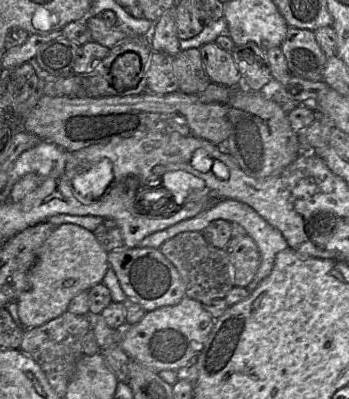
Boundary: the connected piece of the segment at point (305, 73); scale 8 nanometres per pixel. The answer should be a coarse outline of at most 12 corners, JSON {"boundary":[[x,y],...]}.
{"boundary":[[288,27],[280,48],[291,75],[323,79],[313,31]]}

